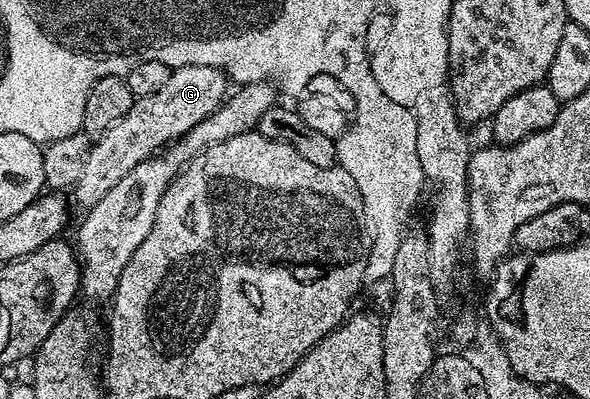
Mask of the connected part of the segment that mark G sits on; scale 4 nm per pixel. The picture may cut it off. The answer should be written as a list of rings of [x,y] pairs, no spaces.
[[[185,66],[174,69],[169,82],[165,82],[165,86],[161,86],[161,90],[157,90],[155,96],[138,97],[135,105],[129,110],[129,114],[125,114],[125,118],[121,118],[109,130],[105,130],[102,136],[92,143],[91,152],[85,162],[85,171],[73,189],[74,195],[79,195],[84,200],[84,205],[87,206],[101,202],[101,198],[105,198],[105,194],[113,190],[113,186],[117,186],[117,182],[121,182],[121,178],[125,178],[125,174],[133,170],[133,166],[156,155],[160,150],[166,149],[172,142],[180,140],[186,132],[193,130],[197,122],[209,118],[209,114],[213,114],[228,95],[227,84],[229,85],[229,77],[221,68]]]

